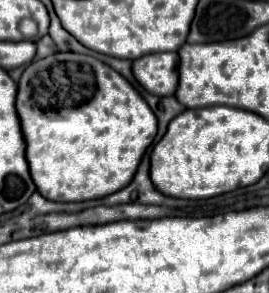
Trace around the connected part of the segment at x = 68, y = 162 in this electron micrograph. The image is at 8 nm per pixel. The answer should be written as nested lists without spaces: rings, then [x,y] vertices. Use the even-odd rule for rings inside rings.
[[[56,52],[48,58],[32,62],[18,82],[16,110],[26,140],[30,174],[38,186],[38,192],[54,202],[104,198],[128,186],[158,130],[154,112],[124,76],[98,58],[76,52]]]

